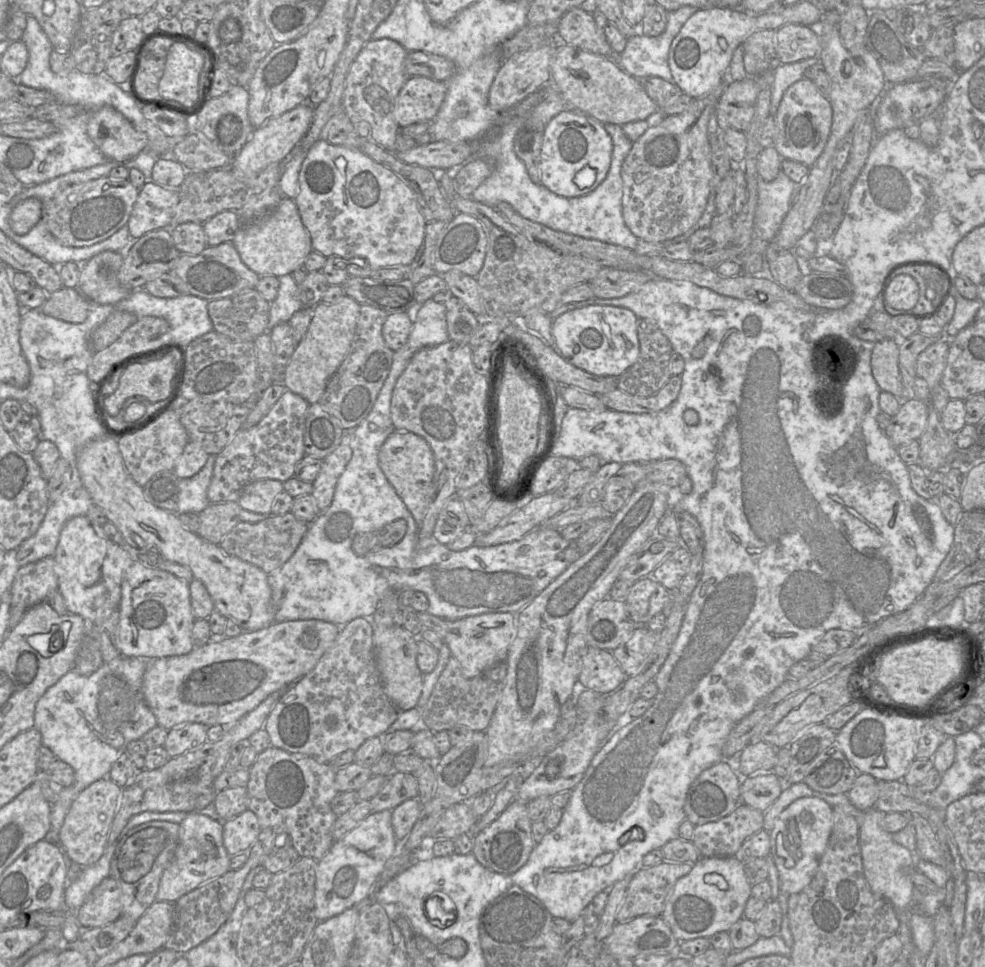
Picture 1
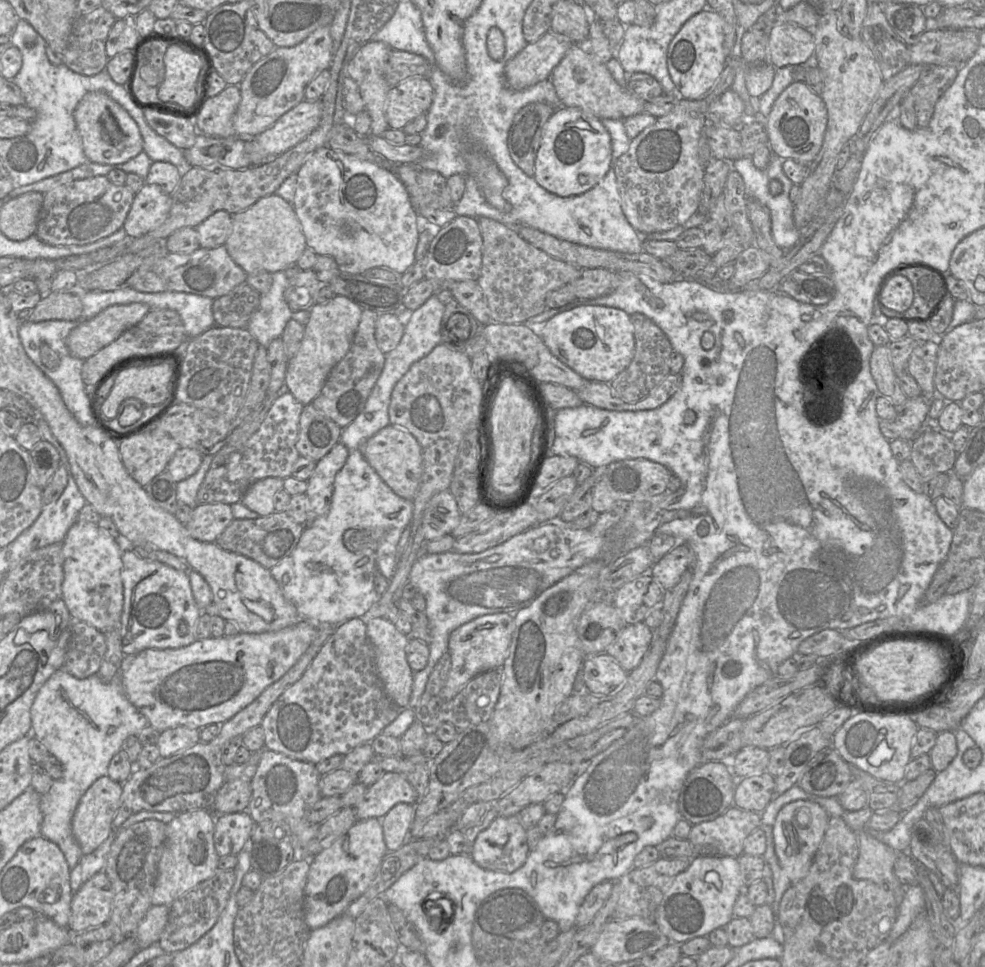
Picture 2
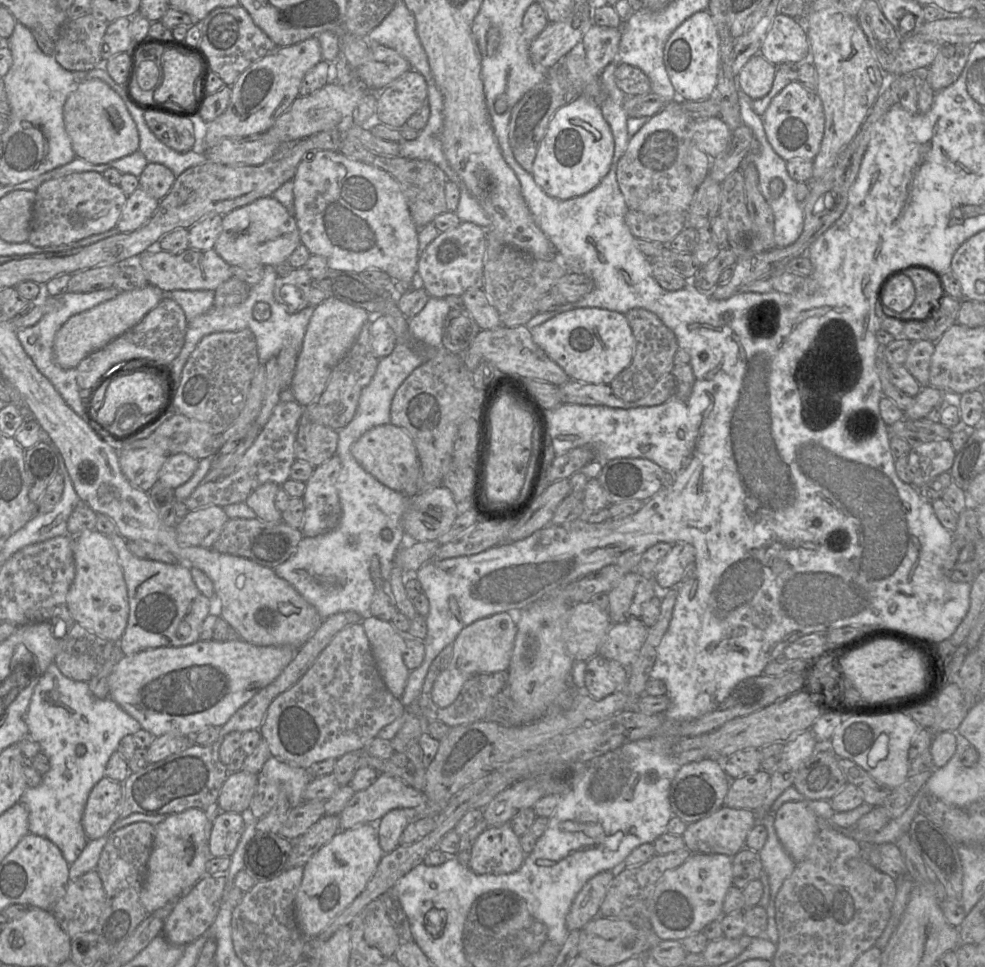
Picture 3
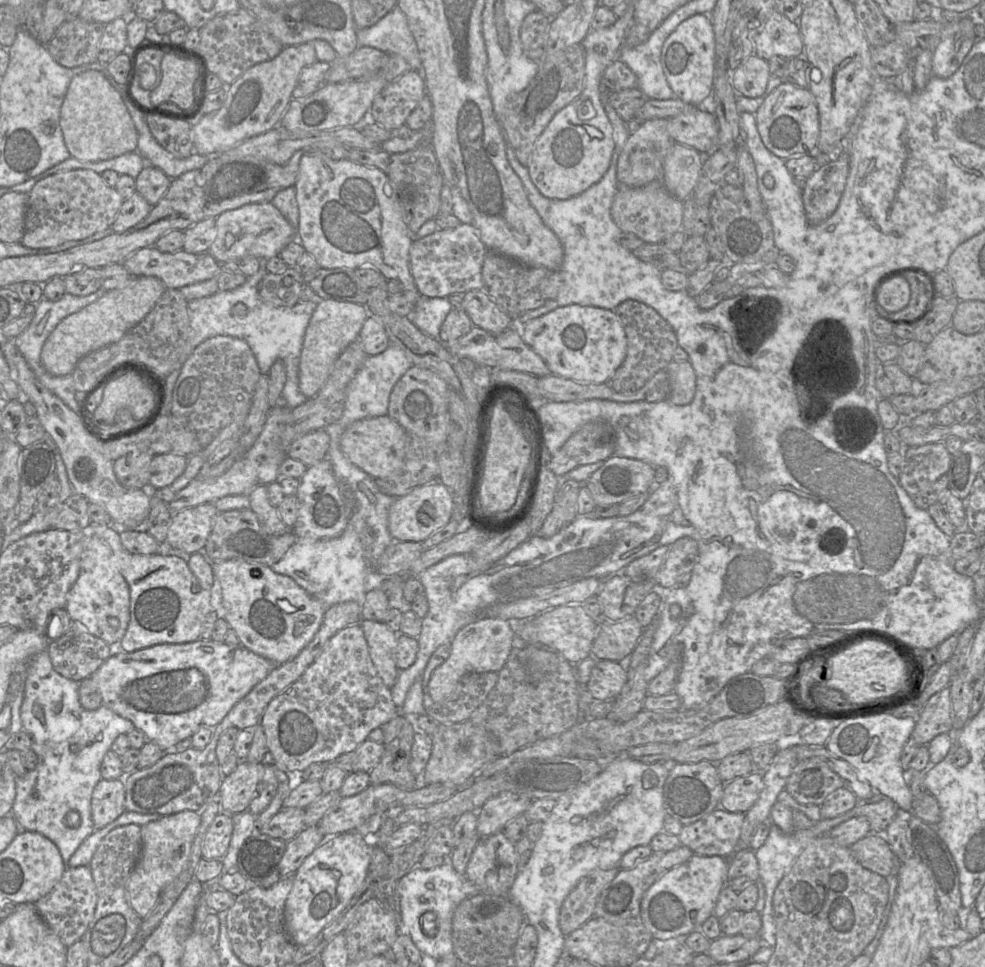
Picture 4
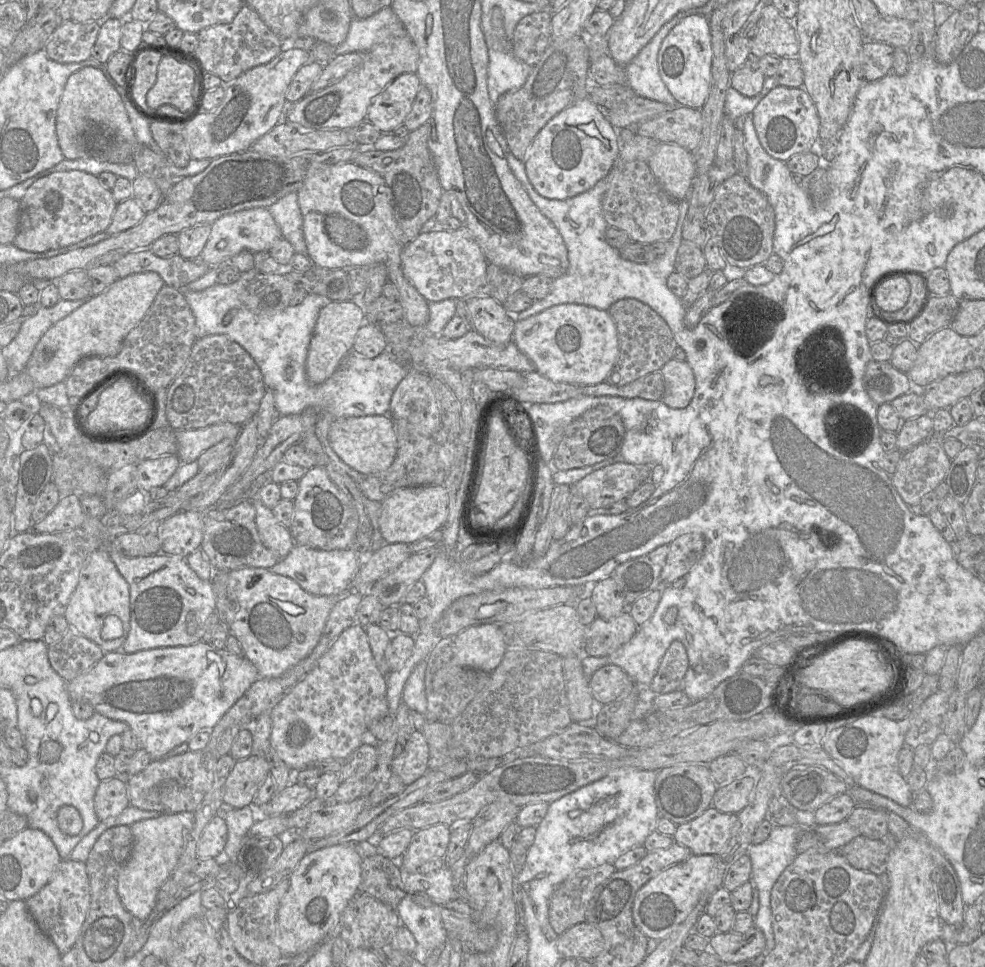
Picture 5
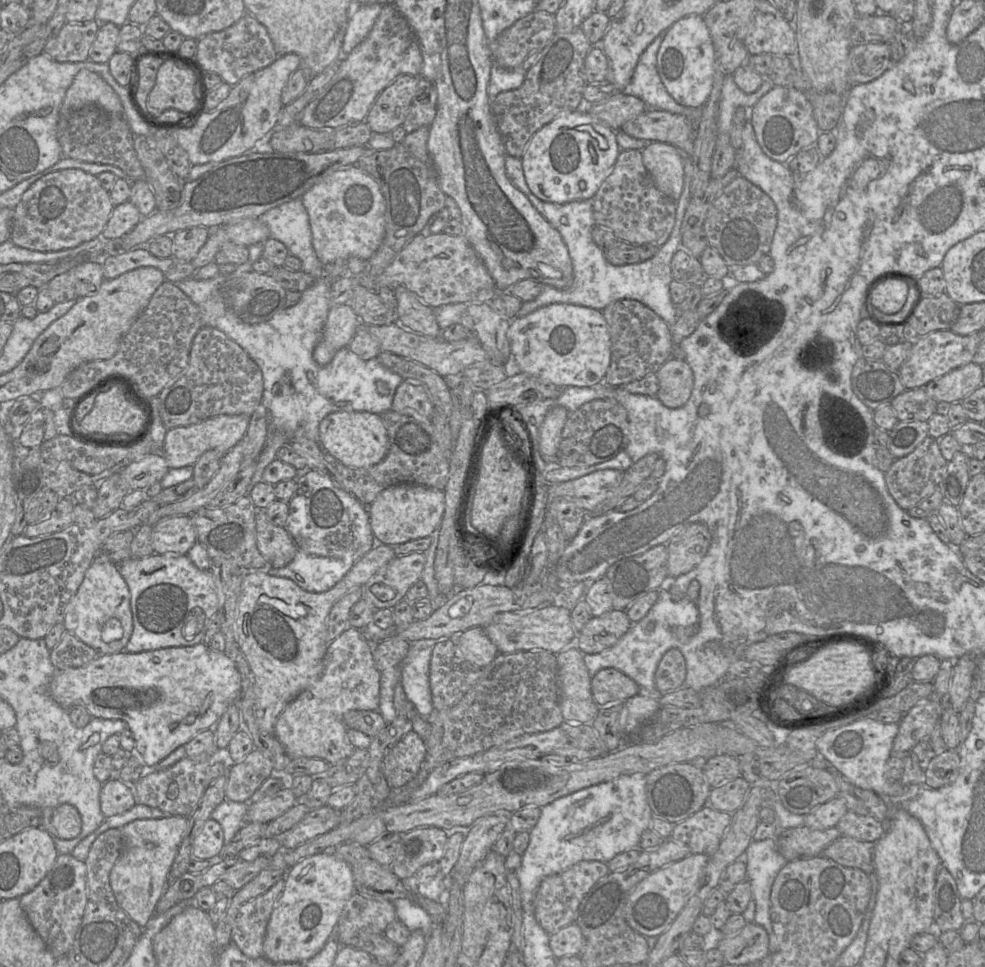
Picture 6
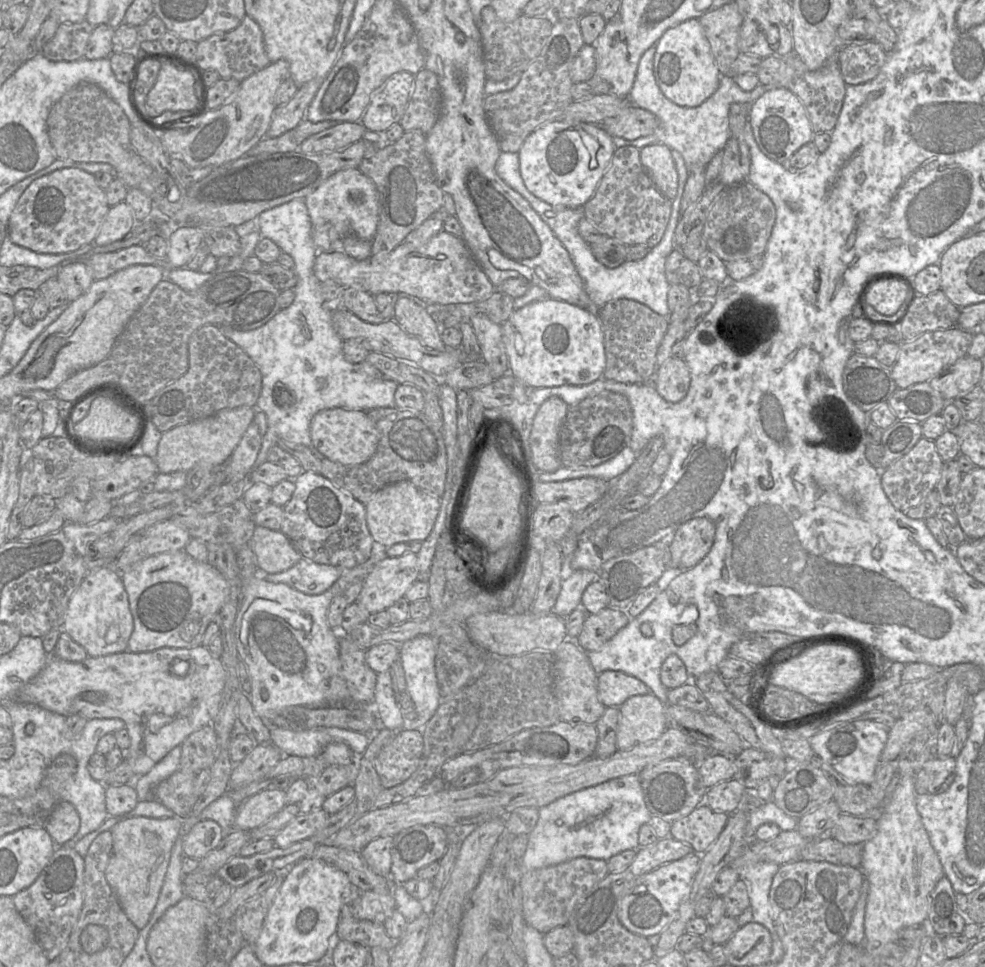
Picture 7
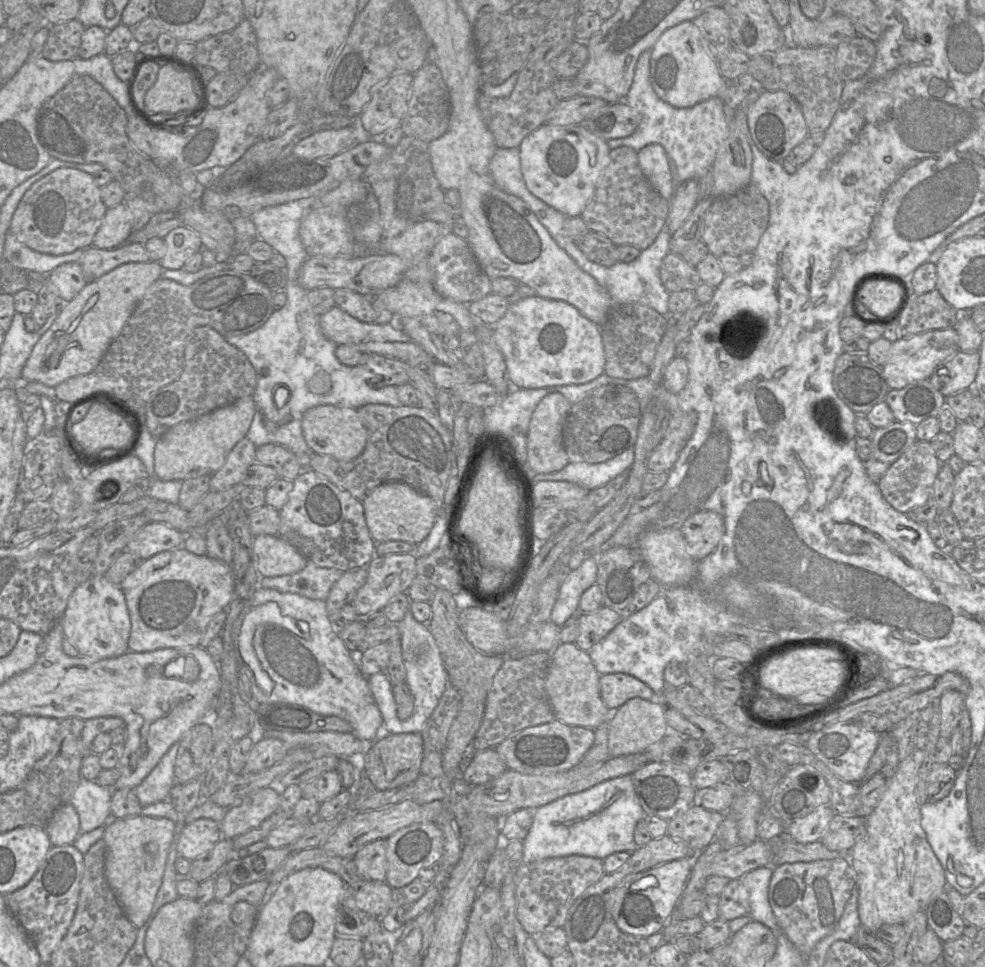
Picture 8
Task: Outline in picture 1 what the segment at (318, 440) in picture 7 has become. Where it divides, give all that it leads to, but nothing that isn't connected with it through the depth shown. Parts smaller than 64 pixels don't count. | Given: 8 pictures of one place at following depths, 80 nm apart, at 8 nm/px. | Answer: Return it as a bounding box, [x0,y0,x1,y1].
[378,431,435,523]

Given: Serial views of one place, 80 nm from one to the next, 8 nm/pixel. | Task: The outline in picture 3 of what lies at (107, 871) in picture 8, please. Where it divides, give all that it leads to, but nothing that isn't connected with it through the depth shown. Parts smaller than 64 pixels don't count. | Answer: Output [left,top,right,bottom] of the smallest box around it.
[140,808,212,914]

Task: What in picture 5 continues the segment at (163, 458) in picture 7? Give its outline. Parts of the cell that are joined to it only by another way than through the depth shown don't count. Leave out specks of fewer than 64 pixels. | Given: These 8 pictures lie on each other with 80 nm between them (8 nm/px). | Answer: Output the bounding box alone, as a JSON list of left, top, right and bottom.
[175,423,243,464]

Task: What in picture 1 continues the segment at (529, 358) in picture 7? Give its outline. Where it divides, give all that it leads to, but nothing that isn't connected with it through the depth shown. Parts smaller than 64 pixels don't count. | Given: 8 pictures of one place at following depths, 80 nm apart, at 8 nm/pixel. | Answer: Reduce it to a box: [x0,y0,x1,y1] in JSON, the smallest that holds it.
[552,305,640,377]

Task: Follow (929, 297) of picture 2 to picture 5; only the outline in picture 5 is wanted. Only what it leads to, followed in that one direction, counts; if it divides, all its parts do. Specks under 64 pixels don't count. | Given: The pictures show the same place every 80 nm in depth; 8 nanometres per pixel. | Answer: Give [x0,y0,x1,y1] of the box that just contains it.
[871,273,925,323]

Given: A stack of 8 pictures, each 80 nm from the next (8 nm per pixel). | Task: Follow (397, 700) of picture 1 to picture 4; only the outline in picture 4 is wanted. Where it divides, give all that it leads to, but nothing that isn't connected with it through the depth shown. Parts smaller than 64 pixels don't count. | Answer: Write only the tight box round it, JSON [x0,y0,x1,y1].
[360,619,401,689]

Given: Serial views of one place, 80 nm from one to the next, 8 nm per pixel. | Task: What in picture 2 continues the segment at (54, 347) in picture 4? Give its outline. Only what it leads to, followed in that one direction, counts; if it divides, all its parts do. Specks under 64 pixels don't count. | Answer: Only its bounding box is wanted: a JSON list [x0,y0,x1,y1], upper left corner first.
[66,303,150,361]

